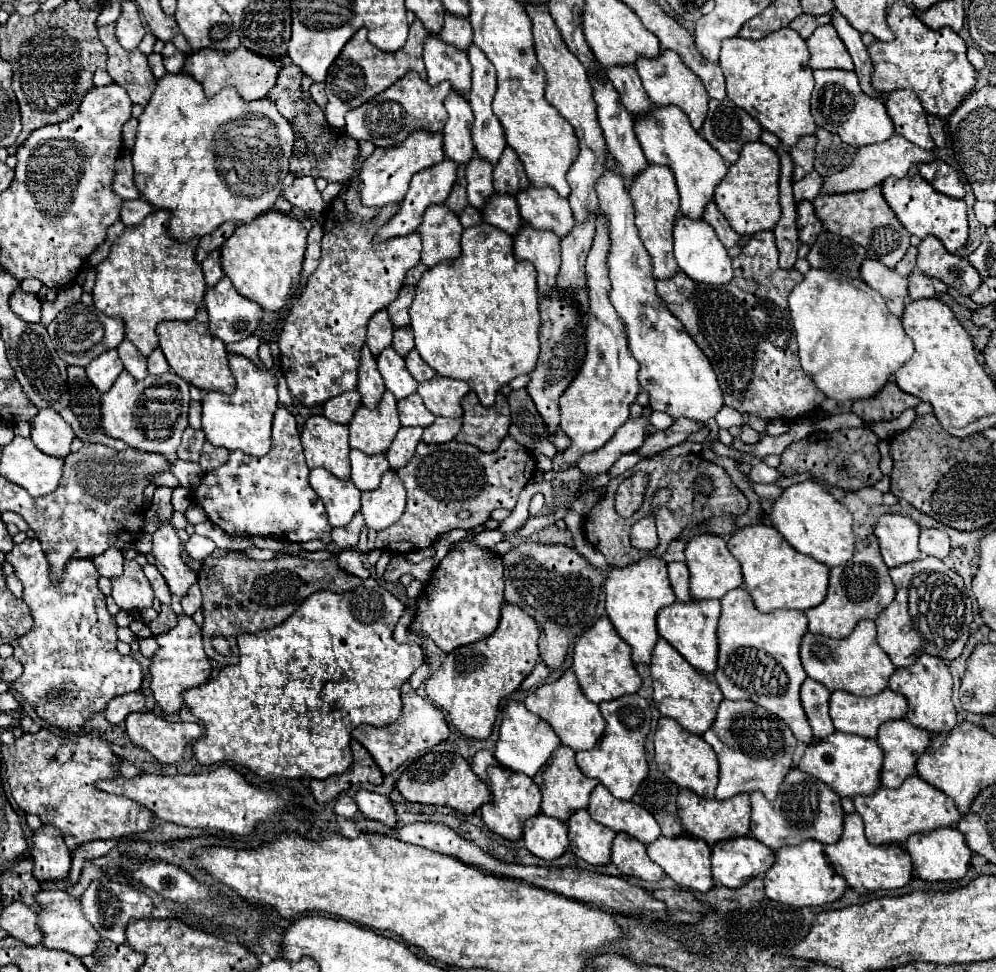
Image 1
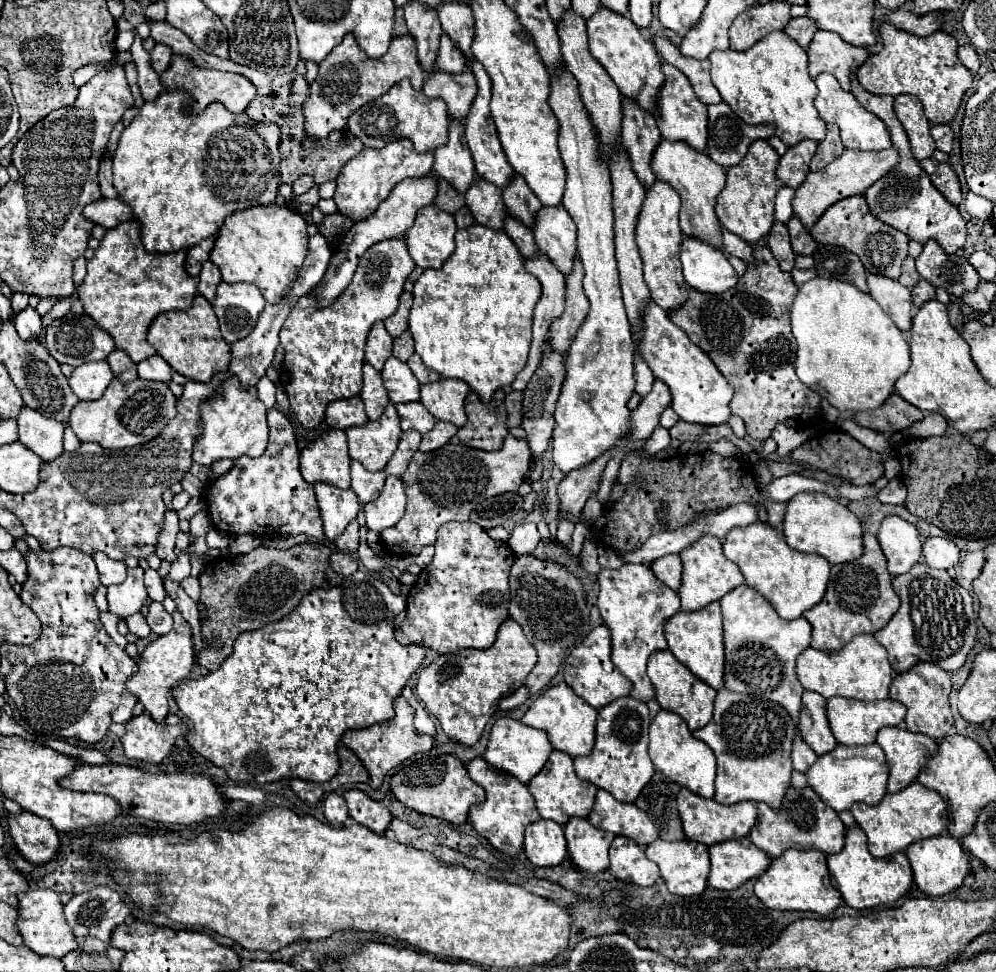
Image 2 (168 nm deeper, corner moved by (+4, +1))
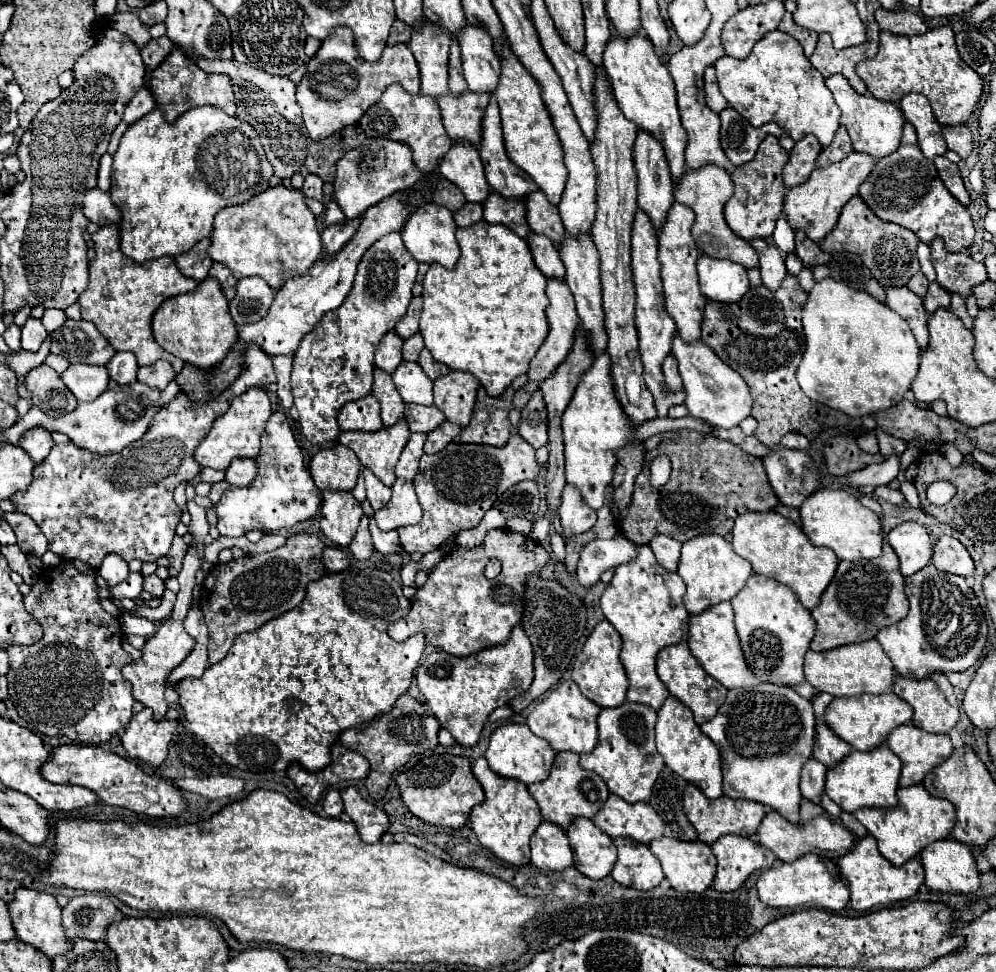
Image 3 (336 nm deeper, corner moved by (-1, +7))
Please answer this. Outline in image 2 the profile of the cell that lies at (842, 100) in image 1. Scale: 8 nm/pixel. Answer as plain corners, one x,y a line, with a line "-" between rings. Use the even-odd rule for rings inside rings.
820,74
816,78
816,86
820,90
816,96
816,110
826,124
838,124
840,136
842,136
842,142
846,148
850,148
850,150
886,150
892,146
884,122
880,118
876,118
874,114
866,112
850,92
844,92
832,74

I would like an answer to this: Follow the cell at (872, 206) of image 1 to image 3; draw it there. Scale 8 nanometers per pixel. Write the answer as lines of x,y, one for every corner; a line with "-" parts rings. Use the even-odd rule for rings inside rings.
853,196
843,206
835,228
819,242
819,246
825,252
859,254
863,264
867,264
867,268
873,272
875,280
887,288
887,286
905,286
907,280
919,270
919,260
915,254
917,242
919,242
919,238
911,230
907,230
899,224
883,222
869,210
869,206
863,202
861,196

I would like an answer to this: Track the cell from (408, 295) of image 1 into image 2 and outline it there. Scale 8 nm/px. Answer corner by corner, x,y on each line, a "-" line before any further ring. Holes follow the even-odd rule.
404,292
400,296
400,306
398,306
396,314
392,314
390,318
384,320
386,330
390,332
390,336
398,338
402,332
408,330
408,314
410,314
410,308
412,308
412,294
410,292

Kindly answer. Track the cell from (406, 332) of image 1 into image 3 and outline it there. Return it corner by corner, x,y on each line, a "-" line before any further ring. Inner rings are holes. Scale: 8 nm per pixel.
417,332
417,334
413,334
411,338
407,338
405,344
403,344
403,360
415,362
421,350
423,350
423,338
421,338
421,334

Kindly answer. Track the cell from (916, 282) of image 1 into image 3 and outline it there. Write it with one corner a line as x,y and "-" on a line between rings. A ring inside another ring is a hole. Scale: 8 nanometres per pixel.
931,282
929,284
929,290
923,298
923,306
929,314
933,314
937,308
947,308
951,302
951,294
947,290
943,290
937,282

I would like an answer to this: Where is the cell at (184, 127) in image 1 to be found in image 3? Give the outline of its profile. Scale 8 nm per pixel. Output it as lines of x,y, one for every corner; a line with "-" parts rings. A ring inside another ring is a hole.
201,106
181,114
173,124
155,108
121,136
119,150
113,156
115,184
111,188
113,204
121,210
121,250
135,262
161,256
179,256
193,244
207,238
213,230
213,218
221,208
237,206
269,188
273,166
265,158
257,130
235,116
227,116
215,106

